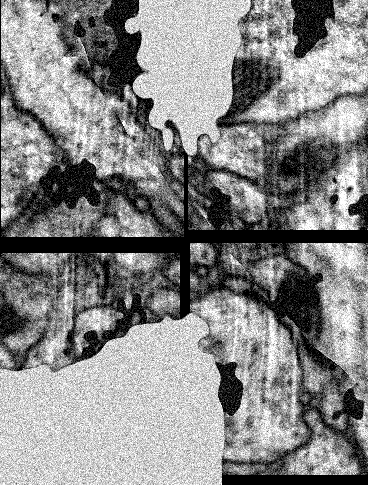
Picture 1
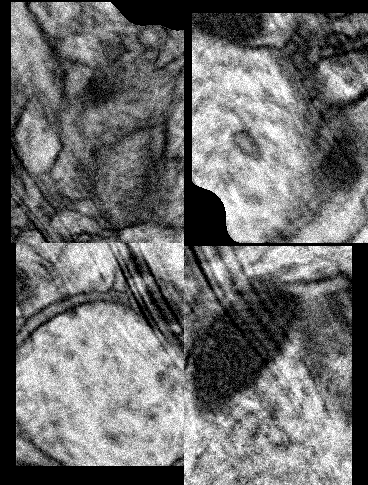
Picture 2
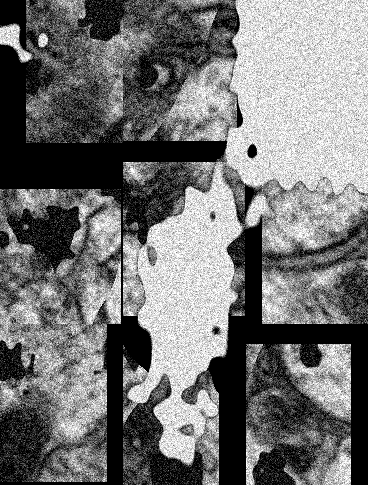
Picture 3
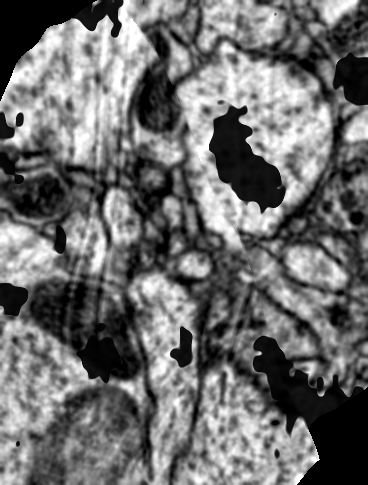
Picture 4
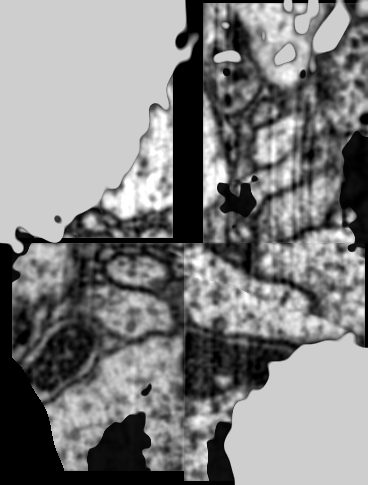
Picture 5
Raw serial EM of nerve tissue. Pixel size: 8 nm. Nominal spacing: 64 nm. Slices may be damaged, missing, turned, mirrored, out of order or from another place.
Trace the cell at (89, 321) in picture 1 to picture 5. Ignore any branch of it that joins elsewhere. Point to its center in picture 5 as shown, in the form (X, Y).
(270, 143)

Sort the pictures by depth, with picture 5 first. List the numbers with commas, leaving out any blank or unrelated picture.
5, 4, 3, 2, 1

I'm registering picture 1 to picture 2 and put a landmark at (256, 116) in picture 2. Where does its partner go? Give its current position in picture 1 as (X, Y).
(350, 223)

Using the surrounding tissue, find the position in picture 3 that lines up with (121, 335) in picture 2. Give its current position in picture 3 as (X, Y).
(346, 394)

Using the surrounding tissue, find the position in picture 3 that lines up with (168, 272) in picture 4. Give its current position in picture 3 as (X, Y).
(158, 52)

